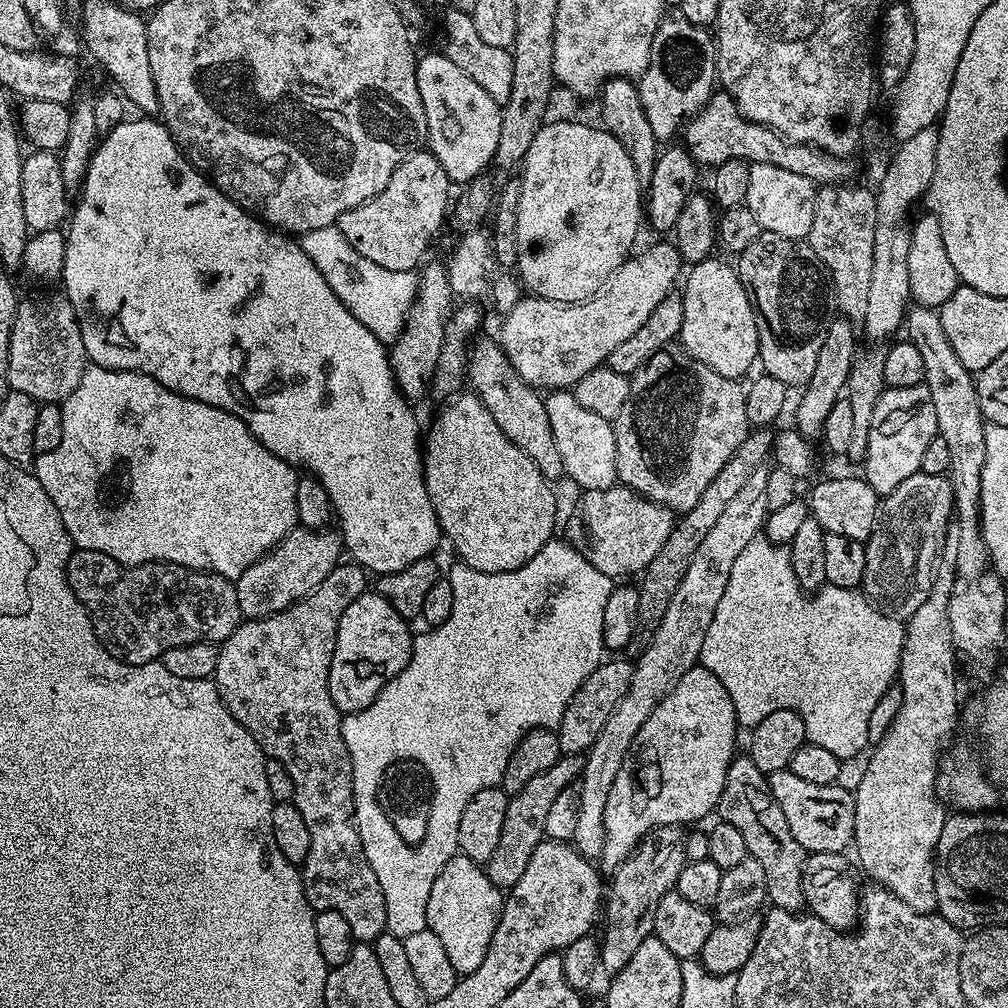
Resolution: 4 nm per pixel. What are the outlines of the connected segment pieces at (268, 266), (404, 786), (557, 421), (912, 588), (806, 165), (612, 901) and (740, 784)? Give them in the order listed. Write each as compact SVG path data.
M140 119L144 120L136 120L133 124L117 124L111 135L107 135L92 153L83 184L84 201L74 216L70 230L66 232L63 295L71 302L80 323L85 357L97 368L144 372L163 388L169 388L179 396L188 396L192 400L234 414L256 437L257 443L270 454L289 466L305 468L308 471L305 473L311 474L324 488L329 505L334 509L335 519L336 516L340 519L339 535L343 547L348 547L352 551L351 559L369 573L397 572L410 562L431 555L436 543L442 540L442 533L424 485L422 432L420 436L420 424L412 413L413 405L398 387L385 341L378 339L362 322L358 322L358 318L354 318L354 314L350 314L334 290L330 290L318 266L310 262L295 239L276 230L269 231L251 212L244 211L230 197L223 196L200 169L192 167L188 157L180 151L159 119Z
M556 543L544 544L542 550L538 550L538 554L534 554L534 558L530 558L530 562L526 562L518 570L479 572L467 566L459 566L460 568L454 569L452 573L447 573L446 578L450 582L454 594L450 618L446 618L446 622L442 622L442 626L424 630L421 636L420 633L413 635L412 656L406 662L404 669L390 682L386 682L386 686L368 706L357 712L349 712L341 719L342 738L346 742L346 750L352 759L352 785L354 786L354 802L357 804L356 829L362 838L366 858L376 871L378 886L387 889L390 884L388 875L391 872L404 872L413 863L410 859L412 852L406 850L406 846L402 842L394 842L396 832L390 830L388 806L390 806L392 798L388 798L388 794L392 790L402 790L402 808L404 810L410 808L412 816L418 818L416 822L420 822L420 816L426 818L426 814L420 814L420 802L430 802L430 804L426 804L430 808L428 810L428 814L430 814L428 840L424 840L424 847L420 848L418 861L420 896L427 898L430 894L430 886L434 886L434 878L438 878L442 866L446 866L446 862L450 862L450 858L457 855L458 822L462 822L462 810L466 810L466 802L470 802L470 798L474 798L474 794L478 794L478 790L495 788L503 781L505 766L508 765L508 759L512 756L512 749L516 748L524 733L531 728L555 729L559 725L562 714L566 710L570 698L574 698L578 686L582 686L582 682L587 676L602 663L602 657L606 652L602 614L606 610L606 598L610 596L614 587L613 577L602 574L602 570L590 566L581 551L575 550L567 543L565 543L566 545Z
M568 390L553 391L544 405L550 418L550 430L554 430L554 442L558 442L558 454L562 454L567 479L572 479L584 492L601 492L613 487L618 477L614 430L610 421L598 418L598 414L590 414Z
M916 472L902 486L898 486L889 496L879 501L876 510L876 521L872 527L870 538L866 541L866 574L862 591L873 604L893 613L904 611L910 614L926 602L928 591L932 588L934 565L938 560L938 553L944 543L946 526L954 516L952 502L952 481L947 475L935 476L925 472Z
M723 90L713 91L705 107L691 117L687 128L686 147L692 153L693 160L700 166L704 164L715 166L726 160L738 159L757 164L782 166L782 170L794 170L794 174L802 174L824 186L845 179L844 171L848 168L847 159L830 158L823 148L807 142L789 142L775 128L748 120L740 112L740 107L733 100L732 95Z
M660 836L657 840L647 839L619 868L611 875L612 885L606 888L606 908L608 921L604 924L604 941L598 944L598 964L609 972L609 977L616 977L638 951L638 946L653 935L652 923L654 910L662 892L673 891L676 879L684 869L686 859L683 849L672 836Z
M736 758L728 767L726 786L720 795L718 816L723 823L734 826L738 834L742 834L748 847L747 855L764 864L763 887L768 888L768 896L773 900L771 903L787 912L799 913L805 907L803 868L806 853L790 834L786 818L782 818L782 810L778 810L766 789L765 779L751 760Z

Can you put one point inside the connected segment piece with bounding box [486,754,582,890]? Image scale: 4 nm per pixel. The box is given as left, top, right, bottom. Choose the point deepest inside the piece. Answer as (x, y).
(523, 828)

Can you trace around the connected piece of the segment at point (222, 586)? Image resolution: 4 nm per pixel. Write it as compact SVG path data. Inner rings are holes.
M73 551L68 560L68 581L74 594L88 609L93 630L112 656L128 664L150 664L159 661L166 650L191 644L223 644L242 622L238 594L233 581L213 572L196 572L177 564L138 564L129 567L108 588L108 557L100 552Z

